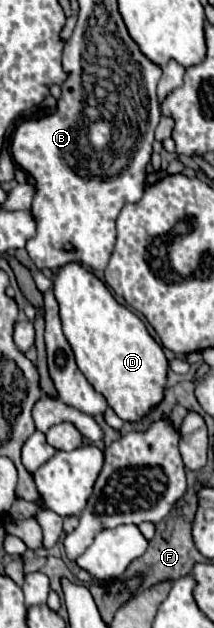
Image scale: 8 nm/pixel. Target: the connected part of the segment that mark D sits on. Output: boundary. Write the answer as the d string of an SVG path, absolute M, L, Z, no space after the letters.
M70 262L54 278L54 296L60 304L60 320L80 372L100 392L108 406L126 422L144 420L164 400L168 360L162 346L148 334L144 322L118 304L110 290L80 264Z

